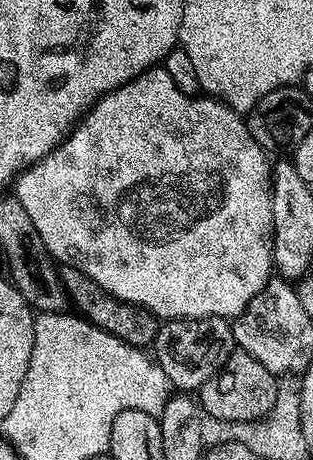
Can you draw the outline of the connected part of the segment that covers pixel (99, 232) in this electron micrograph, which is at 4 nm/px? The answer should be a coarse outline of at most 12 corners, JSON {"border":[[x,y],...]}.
{"border":[[155,66],[17,177],[162,322],[272,279],[272,164]]}

